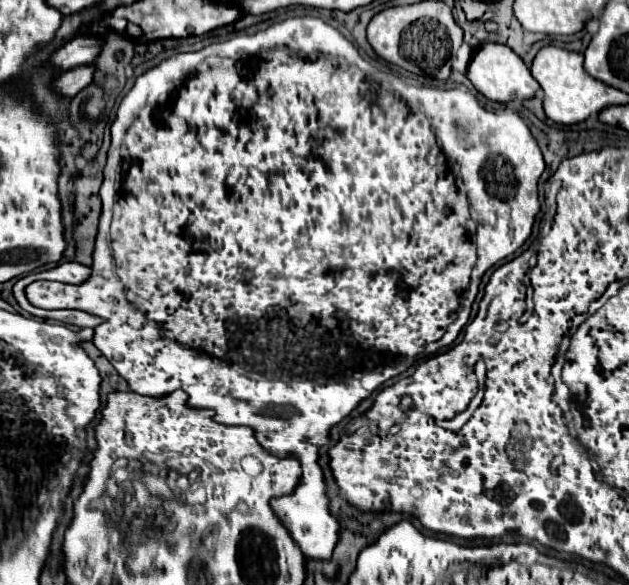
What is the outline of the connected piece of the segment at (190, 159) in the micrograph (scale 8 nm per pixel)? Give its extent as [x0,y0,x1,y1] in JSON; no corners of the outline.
[27,16,545,560]

